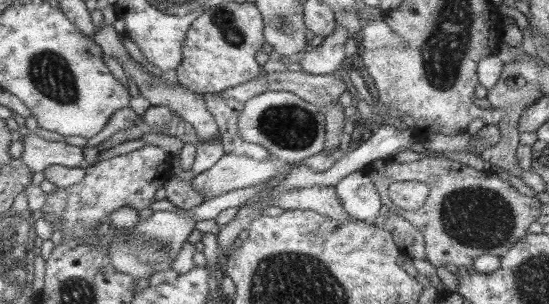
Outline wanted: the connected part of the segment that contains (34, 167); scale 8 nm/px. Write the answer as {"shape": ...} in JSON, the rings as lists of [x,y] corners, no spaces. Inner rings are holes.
{"shape":[[[36,134],[24,136],[24,152],[20,160],[28,166],[32,174],[44,174],[48,166],[64,168],[84,168],[84,150],[62,142],[50,142],[38,138]]]}

